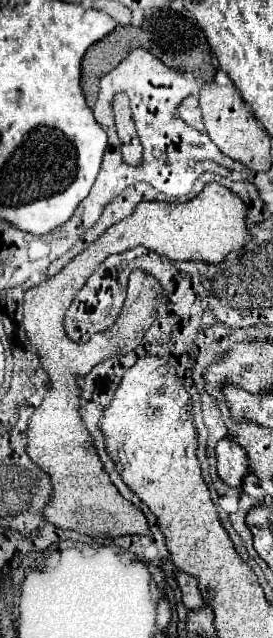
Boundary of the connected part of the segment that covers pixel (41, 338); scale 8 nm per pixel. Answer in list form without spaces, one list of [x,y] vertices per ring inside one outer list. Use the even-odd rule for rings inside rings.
[[[215,182],[207,184],[203,192],[189,202],[139,202],[129,218],[105,230],[59,274],[25,292],[23,324],[29,340],[37,346],[51,380],[51,390],[29,422],[27,454],[51,474],[55,492],[51,504],[45,508],[45,514],[55,526],[93,538],[149,534],[149,522],[143,512],[119,494],[105,472],[105,466],[93,446],[93,438],[81,418],[81,386],[75,384],[75,380],[87,376],[95,364],[91,360],[81,360],[81,344],[75,344],[63,326],[65,312],[73,304],[77,292],[107,256],[135,246],[161,252],[161,244],[231,244],[231,252],[241,250],[251,242],[251,232],[247,230],[245,220],[247,204],[235,192]]]

